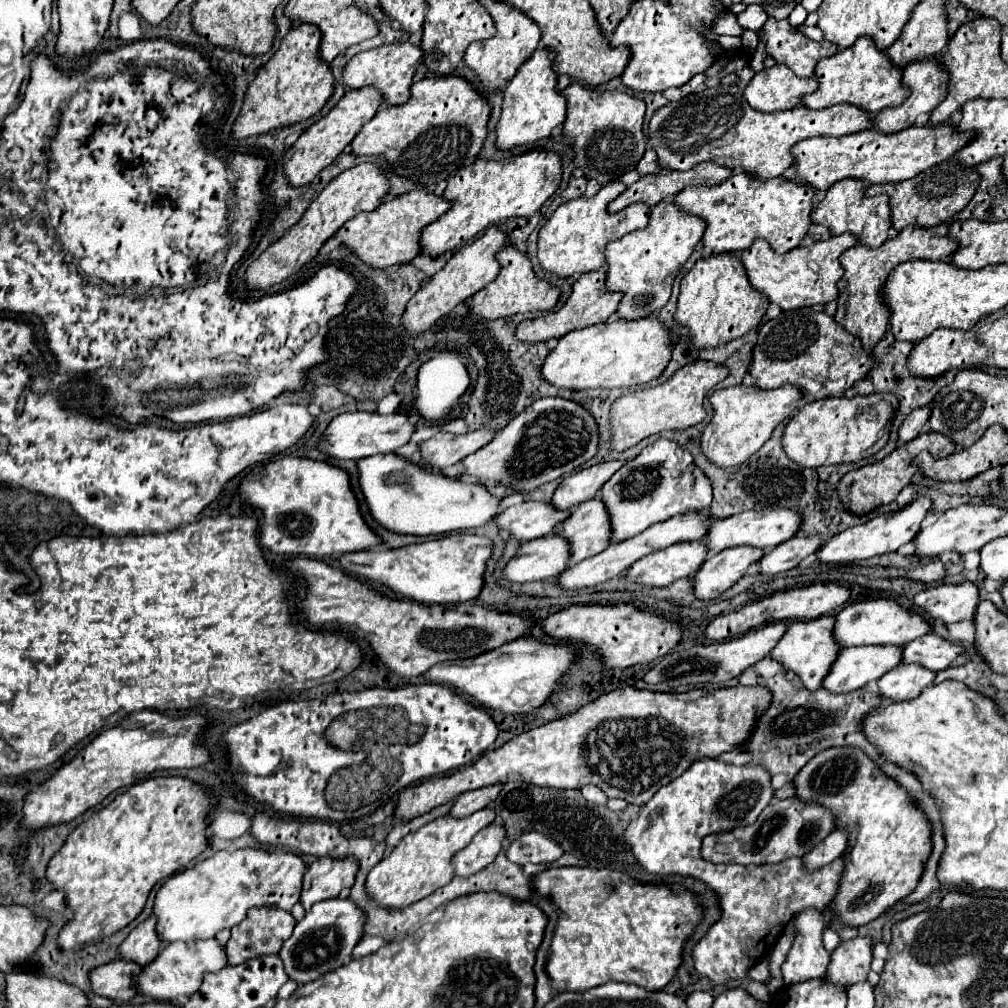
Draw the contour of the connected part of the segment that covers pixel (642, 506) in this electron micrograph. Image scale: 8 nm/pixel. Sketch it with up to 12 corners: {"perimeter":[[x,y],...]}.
{"perimeter":[[659,438],[603,484],[611,544],[709,508],[709,478]]}

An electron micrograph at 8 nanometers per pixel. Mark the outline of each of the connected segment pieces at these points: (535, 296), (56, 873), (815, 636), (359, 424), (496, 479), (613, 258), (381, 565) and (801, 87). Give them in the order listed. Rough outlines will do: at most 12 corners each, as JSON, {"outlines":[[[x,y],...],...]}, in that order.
{"outlines":[[[513,246],[501,272],[469,300],[481,318],[553,310],[559,290],[535,276]],[[149,778],[49,860],[71,920],[59,950],[109,938],[207,848],[213,800]],[[833,616],[791,622],[769,656],[807,690],[833,656]],[[345,412],[317,450],[337,460],[393,452],[415,426],[405,414]],[[541,398],[457,478],[533,492],[591,460],[597,426]],[[671,200],[605,246],[619,320],[659,312],[705,222]],[[449,534],[347,552],[353,576],[419,604],[483,586],[491,540]],[[785,64],[757,72],[743,94],[755,110],[797,106],[815,90]]]}

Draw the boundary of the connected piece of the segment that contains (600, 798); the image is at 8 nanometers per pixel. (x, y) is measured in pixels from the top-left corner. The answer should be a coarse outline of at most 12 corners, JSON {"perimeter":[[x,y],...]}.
{"perimeter":[[593,784],[581,788],[587,802],[607,804],[605,792]]}

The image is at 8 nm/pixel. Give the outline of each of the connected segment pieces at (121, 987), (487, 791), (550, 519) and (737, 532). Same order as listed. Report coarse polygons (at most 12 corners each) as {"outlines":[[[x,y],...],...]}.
{"outlines":[[[113,960],[89,974],[91,990],[109,1000],[137,994],[141,966]],[[499,784],[469,790],[451,806],[449,816],[465,818],[497,798]],[[545,502],[499,512],[499,532],[527,542],[551,534],[569,512]],[[795,510],[739,512],[713,520],[709,552],[771,550],[793,538]]]}

